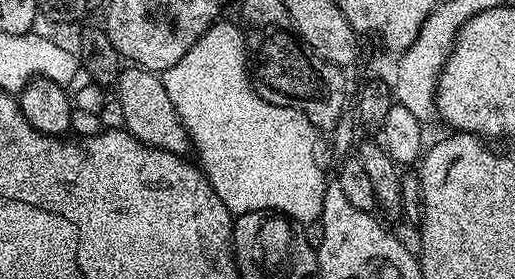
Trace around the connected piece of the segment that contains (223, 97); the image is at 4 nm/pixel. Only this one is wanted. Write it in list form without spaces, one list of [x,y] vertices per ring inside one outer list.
[[[235,21],[223,22],[212,23],[197,45],[193,45],[177,65],[162,72],[165,93],[169,93],[169,101],[185,125],[194,154],[199,154],[198,166],[232,216],[238,217],[250,211],[270,211],[286,215],[299,225],[314,224],[323,211],[328,185],[328,180],[323,179],[323,167],[315,156],[317,129],[303,112],[271,103],[255,92],[249,78],[243,28]]]

